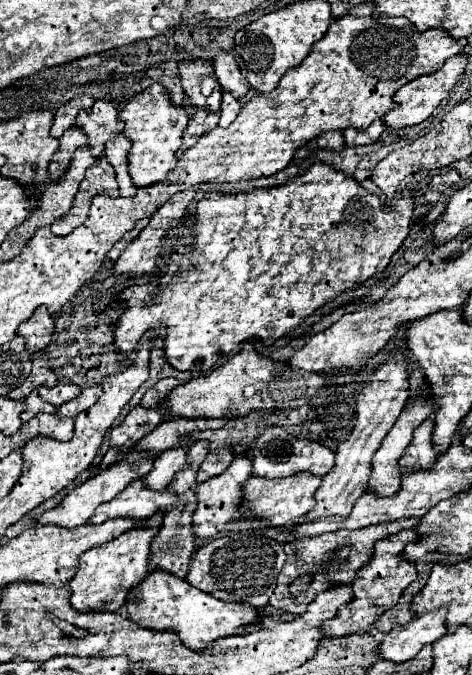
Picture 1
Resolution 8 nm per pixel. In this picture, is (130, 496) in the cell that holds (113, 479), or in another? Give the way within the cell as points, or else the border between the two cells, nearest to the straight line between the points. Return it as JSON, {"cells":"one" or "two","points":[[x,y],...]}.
{"cells":"two","points":[[89,523],[98,506],[112,500],[130,482],[145,477]]}

